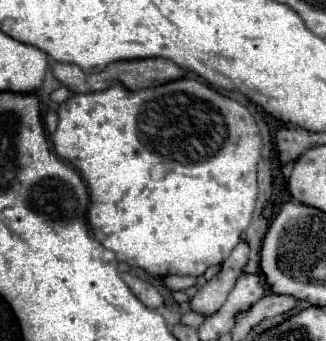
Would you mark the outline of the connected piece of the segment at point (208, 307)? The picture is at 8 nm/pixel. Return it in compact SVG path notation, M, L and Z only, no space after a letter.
M240 241L232 249L230 257L224 259L224 265L220 265L220 271L190 301L192 309L198 313L204 313L204 315L216 313L224 305L230 291L234 289L238 277L244 273L248 255L250 255L250 245L246 241Z

